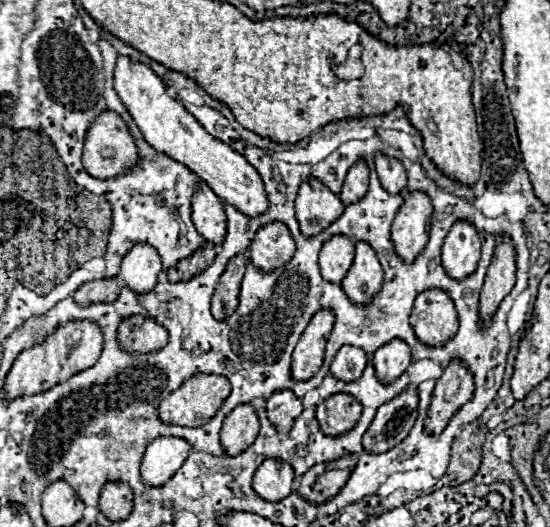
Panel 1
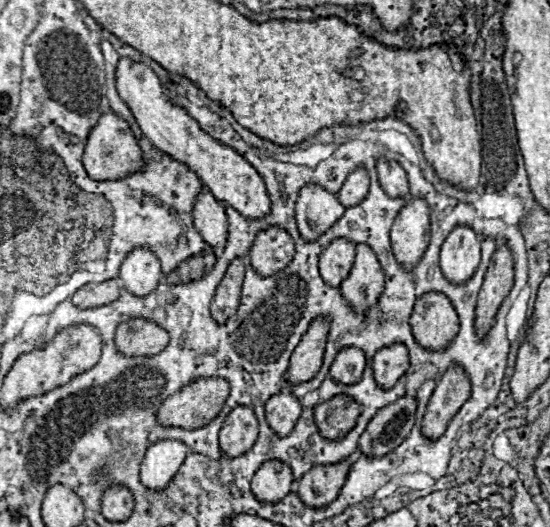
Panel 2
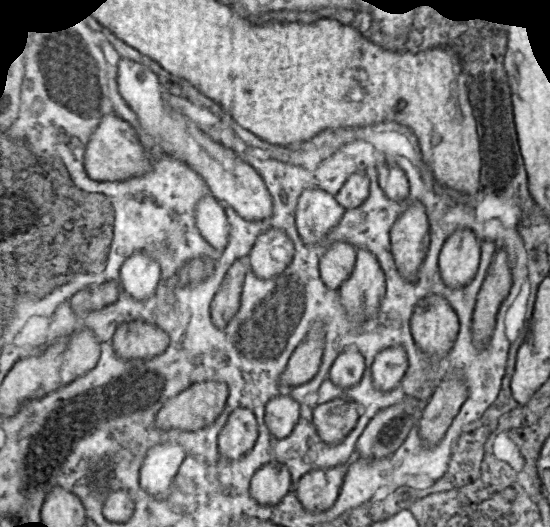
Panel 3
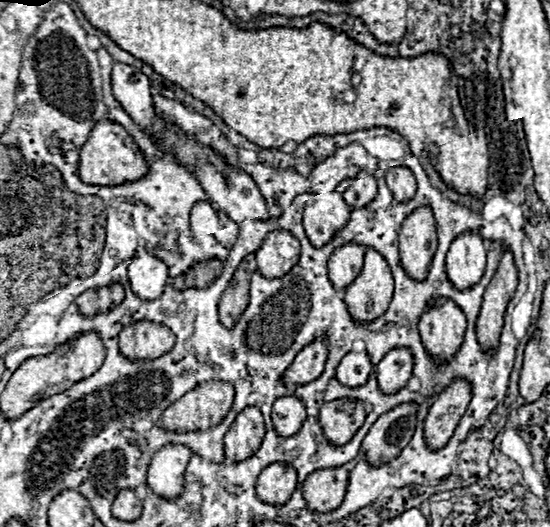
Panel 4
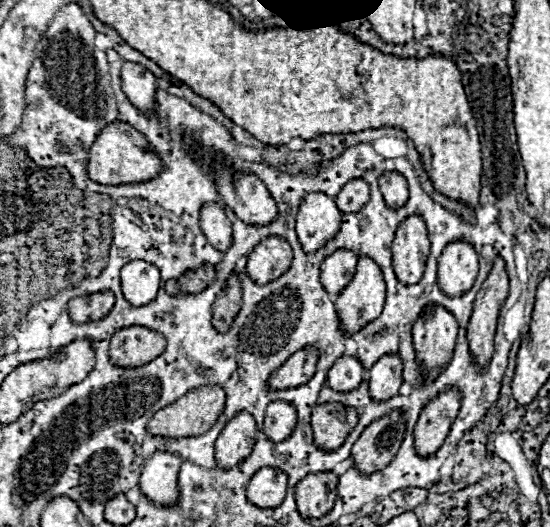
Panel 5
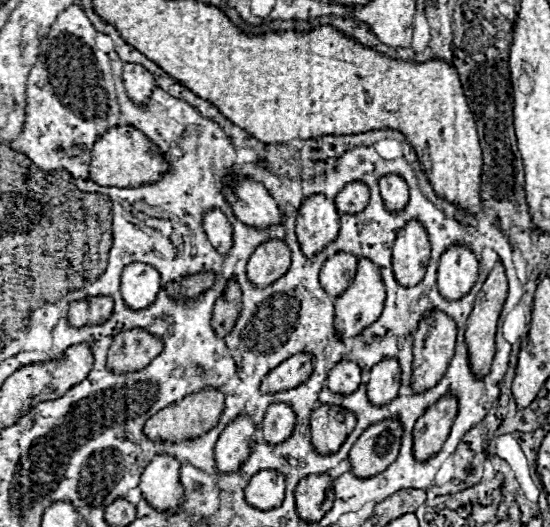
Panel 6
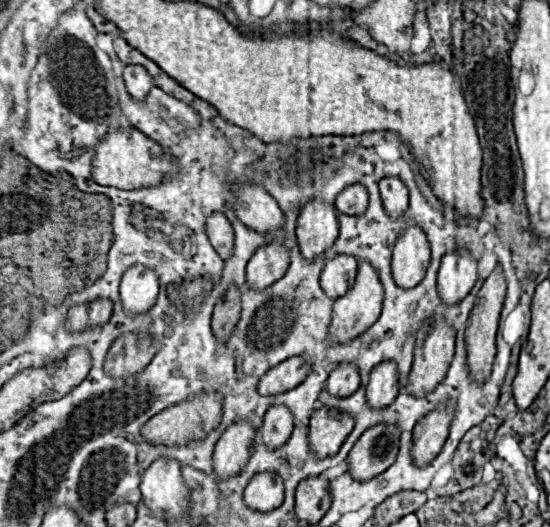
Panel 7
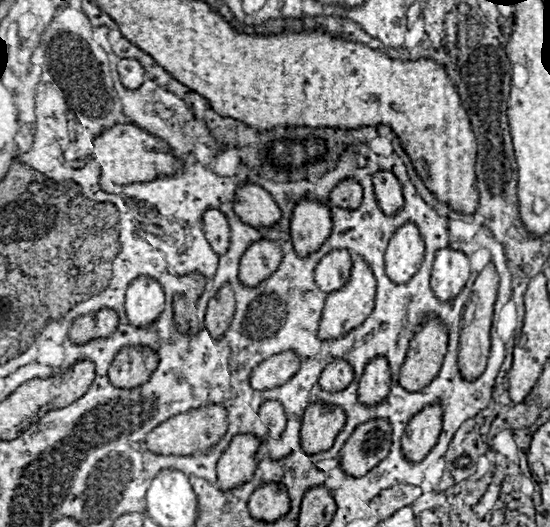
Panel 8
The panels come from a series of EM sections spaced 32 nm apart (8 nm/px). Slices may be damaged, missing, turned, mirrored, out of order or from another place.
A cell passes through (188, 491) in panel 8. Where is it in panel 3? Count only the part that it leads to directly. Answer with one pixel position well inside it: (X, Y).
(159, 468)

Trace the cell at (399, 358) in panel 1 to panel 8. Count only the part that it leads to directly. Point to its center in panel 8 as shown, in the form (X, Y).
(376, 384)

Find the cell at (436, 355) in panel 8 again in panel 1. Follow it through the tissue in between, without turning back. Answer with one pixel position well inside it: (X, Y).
(434, 317)

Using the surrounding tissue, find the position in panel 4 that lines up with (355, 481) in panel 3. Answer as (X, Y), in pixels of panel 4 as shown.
(363, 478)

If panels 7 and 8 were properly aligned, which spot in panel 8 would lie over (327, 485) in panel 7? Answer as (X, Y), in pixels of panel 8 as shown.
(333, 492)

